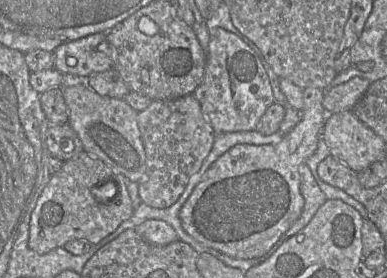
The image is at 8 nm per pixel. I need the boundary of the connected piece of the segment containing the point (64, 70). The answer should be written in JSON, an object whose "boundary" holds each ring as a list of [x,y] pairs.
{"boundary":[[[95,33],[67,42],[54,51],[54,68],[68,81],[86,81],[96,73],[113,68],[107,34]]]}

